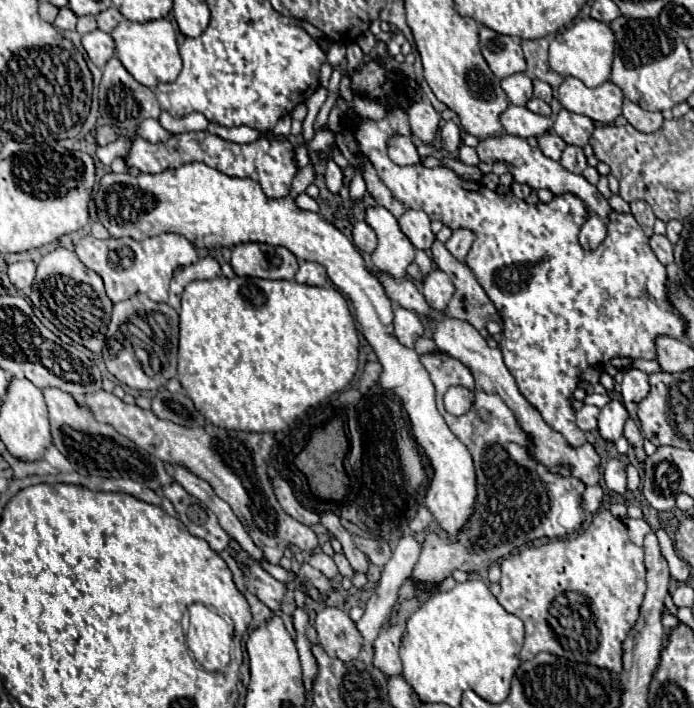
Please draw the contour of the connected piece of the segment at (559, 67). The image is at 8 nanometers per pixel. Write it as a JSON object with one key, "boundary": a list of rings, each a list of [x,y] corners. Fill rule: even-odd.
{"boundary":[[[589,17],[557,33],[557,37],[549,45],[549,65],[553,71],[557,71],[563,77],[577,77],[587,87],[599,87],[611,77],[614,51],[615,37],[611,27]]]}

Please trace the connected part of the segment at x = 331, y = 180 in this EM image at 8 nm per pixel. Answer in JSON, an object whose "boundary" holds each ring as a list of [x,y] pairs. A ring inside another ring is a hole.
{"boundary":[[[327,161],[327,173],[325,173],[325,183],[327,183],[327,189],[337,195],[341,185],[343,185],[343,173],[341,169],[333,163],[333,161]]]}

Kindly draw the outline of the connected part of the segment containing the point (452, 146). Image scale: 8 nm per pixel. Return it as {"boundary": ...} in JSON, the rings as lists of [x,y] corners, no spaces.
{"boundary":[[[447,121],[441,129],[441,145],[445,151],[449,153],[455,153],[461,145],[461,131],[459,127],[453,123],[453,121]]]}

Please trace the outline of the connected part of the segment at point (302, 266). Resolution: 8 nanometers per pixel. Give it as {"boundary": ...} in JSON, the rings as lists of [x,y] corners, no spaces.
{"boundary":[[[301,261],[299,263],[299,271],[295,275],[297,283],[305,283],[305,285],[317,285],[323,287],[327,285],[327,271],[323,269],[323,265],[319,263],[309,263],[309,261]]]}

